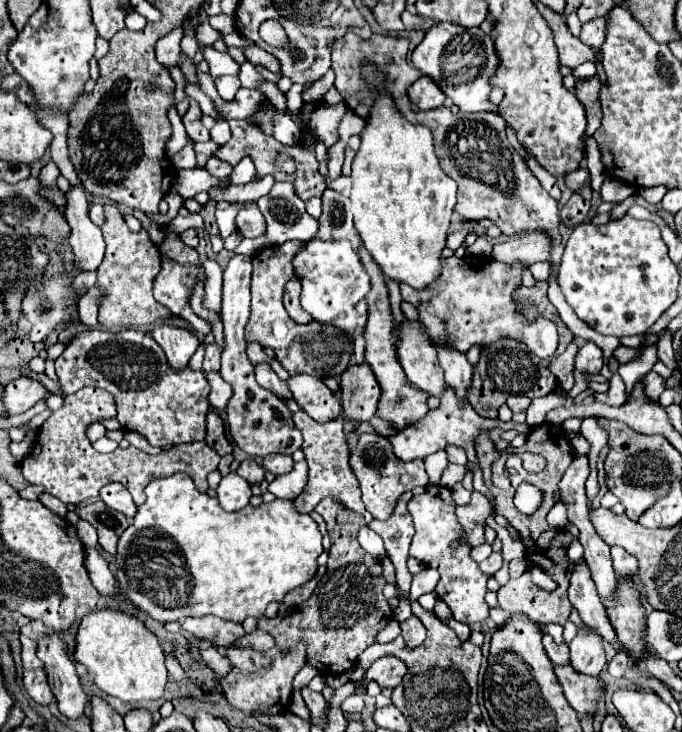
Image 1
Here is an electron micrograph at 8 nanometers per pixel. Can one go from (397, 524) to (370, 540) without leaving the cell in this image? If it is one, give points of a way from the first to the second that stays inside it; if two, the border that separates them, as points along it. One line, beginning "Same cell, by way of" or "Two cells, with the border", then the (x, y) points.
Two cells, with the border (369, 525), (369, 528), (377, 532), (377, 534), (379, 534), (379, 536), (381, 536), (381, 538), (383, 539), (385, 550), (387, 551), (388, 557)

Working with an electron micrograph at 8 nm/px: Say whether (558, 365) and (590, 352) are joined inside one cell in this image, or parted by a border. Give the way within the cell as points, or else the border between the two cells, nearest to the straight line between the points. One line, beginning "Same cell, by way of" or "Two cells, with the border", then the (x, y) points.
Two cells, with the border (568, 391), (575, 385), (575, 358), (577, 352), (579, 351), (580, 344)

